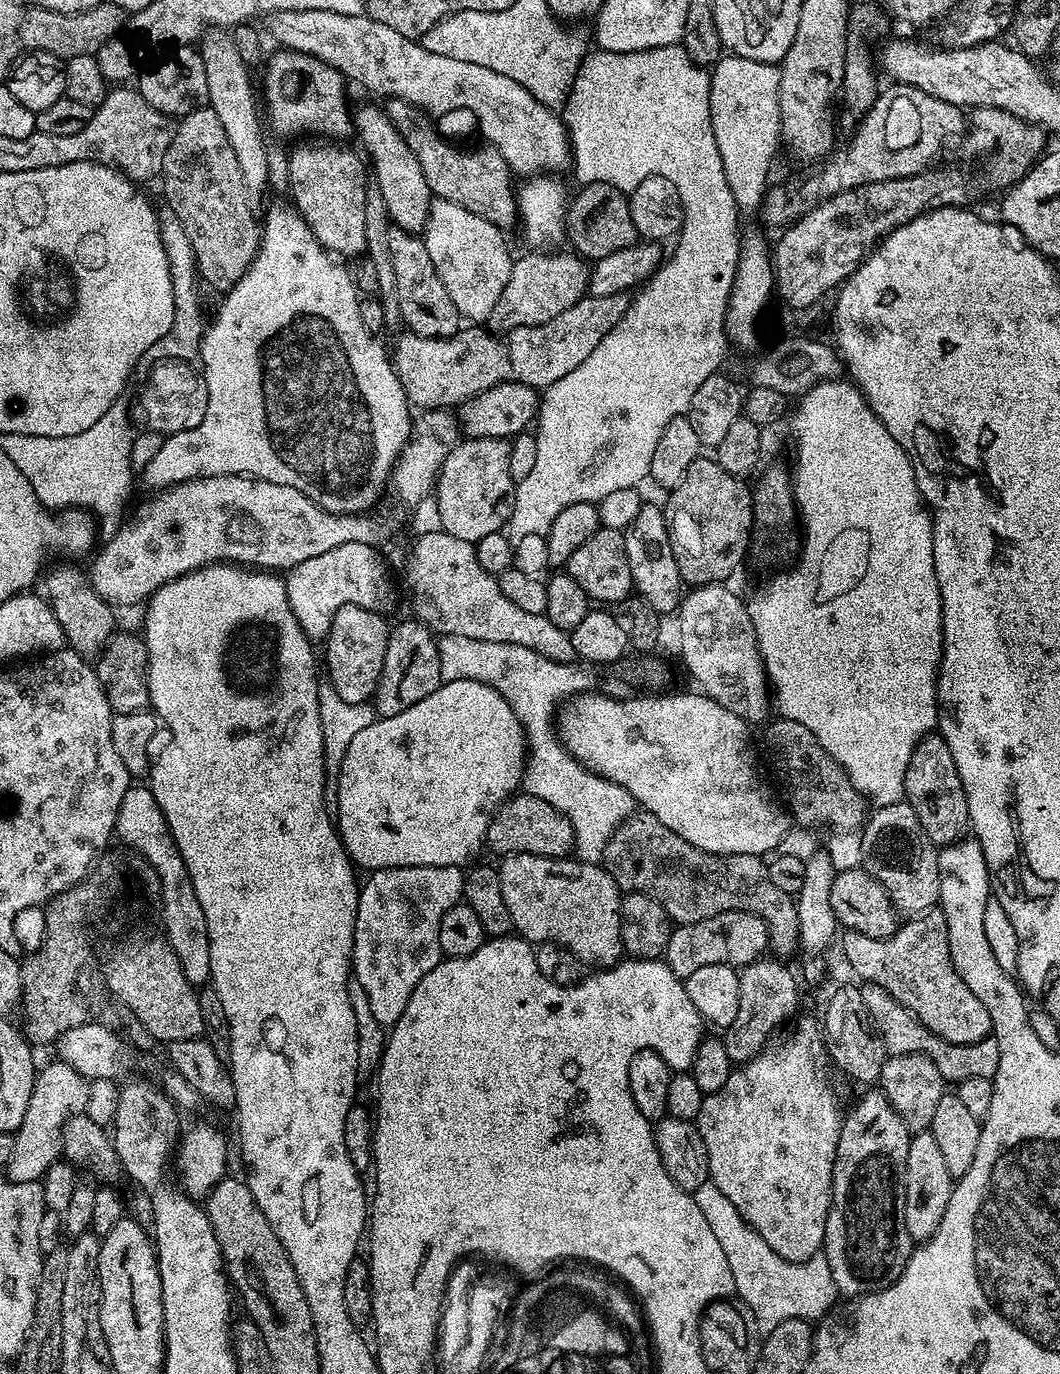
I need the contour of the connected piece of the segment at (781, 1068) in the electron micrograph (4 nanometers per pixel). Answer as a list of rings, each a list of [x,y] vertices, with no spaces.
[[[815,1015],[802,1016],[791,1025],[793,1028],[784,1037],[781,1035],[779,1038],[773,1039],[755,1058],[745,1060],[739,1066],[733,1067],[730,1078],[726,1078],[726,1086],[722,1086],[722,1090],[705,1095],[702,1110],[696,1115],[694,1121],[702,1134],[702,1142],[706,1142],[708,1175],[711,1183],[716,1184],[718,1190],[722,1190],[722,1194],[726,1194],[726,1198],[730,1198],[730,1202],[734,1202],[734,1206],[742,1214],[742,1218],[763,1238],[766,1246],[770,1246],[783,1260],[789,1260],[792,1264],[801,1264],[803,1260],[809,1260],[811,1256],[817,1255],[823,1249],[826,1218],[832,1205],[832,1175],[834,1174],[834,1162],[842,1123],[842,1108],[840,1112],[840,1104],[836,1101],[836,1092],[832,1089],[831,1082],[828,1081],[830,1057],[824,1033],[820,1031],[820,1025]]]

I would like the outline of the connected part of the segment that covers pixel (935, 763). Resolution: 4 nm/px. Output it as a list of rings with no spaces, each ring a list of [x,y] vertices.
[[[929,734],[918,742],[910,758],[910,766],[906,766],[904,800],[914,810],[914,814],[918,814],[922,830],[926,830],[932,843],[937,846],[955,844],[969,831],[966,790],[962,790],[962,778],[958,778],[954,754],[950,754],[950,746],[946,746],[938,734]]]

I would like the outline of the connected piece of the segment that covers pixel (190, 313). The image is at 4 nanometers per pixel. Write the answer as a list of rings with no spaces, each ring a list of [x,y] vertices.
[[[163,207],[160,214],[163,218],[161,223],[163,245],[167,248],[167,261],[170,262],[171,270],[171,284],[174,286],[175,292],[174,322],[165,336],[158,342],[154,342],[154,346],[150,346],[142,354],[139,367],[144,370],[151,368],[157,360],[195,361],[200,354],[200,339],[204,337],[204,329],[206,327],[205,320],[202,320],[200,302],[195,288],[195,284],[198,284],[198,273],[193,247],[190,246],[190,240],[185,230],[183,230],[177,215],[167,207]]]

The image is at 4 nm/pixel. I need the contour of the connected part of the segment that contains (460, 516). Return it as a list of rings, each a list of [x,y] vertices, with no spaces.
[[[464,438],[448,451],[434,489],[436,516],[443,531],[475,544],[507,525],[514,495],[510,454],[511,443],[494,438]]]

